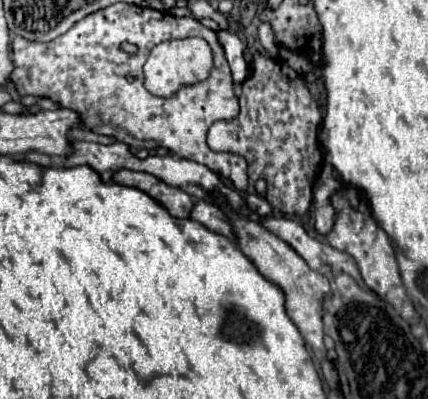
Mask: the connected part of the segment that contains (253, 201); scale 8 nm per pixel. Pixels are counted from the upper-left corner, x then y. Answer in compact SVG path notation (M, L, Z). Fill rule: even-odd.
M258 194L246 196L246 204L248 204L258 216L270 216L270 214L272 214L272 206L268 204L268 200L262 198L262 196L258 196Z

